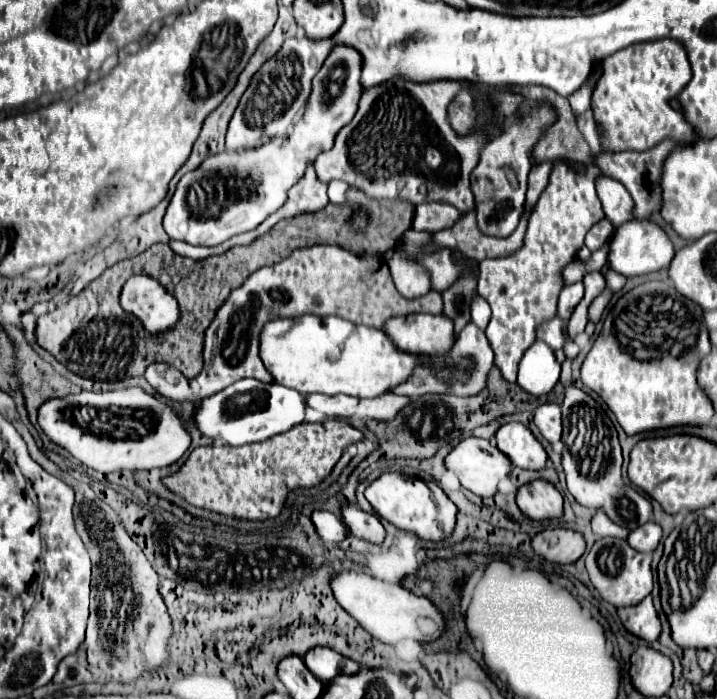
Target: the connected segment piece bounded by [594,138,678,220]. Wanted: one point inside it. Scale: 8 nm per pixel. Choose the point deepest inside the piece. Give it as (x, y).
(639, 171)

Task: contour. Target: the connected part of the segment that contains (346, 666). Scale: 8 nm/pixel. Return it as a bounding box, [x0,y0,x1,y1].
[304,646,360,682]

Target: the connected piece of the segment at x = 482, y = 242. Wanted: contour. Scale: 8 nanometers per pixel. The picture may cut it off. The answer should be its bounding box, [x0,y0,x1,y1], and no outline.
[434,210,528,262]

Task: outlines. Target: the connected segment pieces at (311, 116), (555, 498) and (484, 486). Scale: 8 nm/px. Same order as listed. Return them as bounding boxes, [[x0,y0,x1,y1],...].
[[164,46,364,246],[516,480,562,520],[446,438,512,498]]

